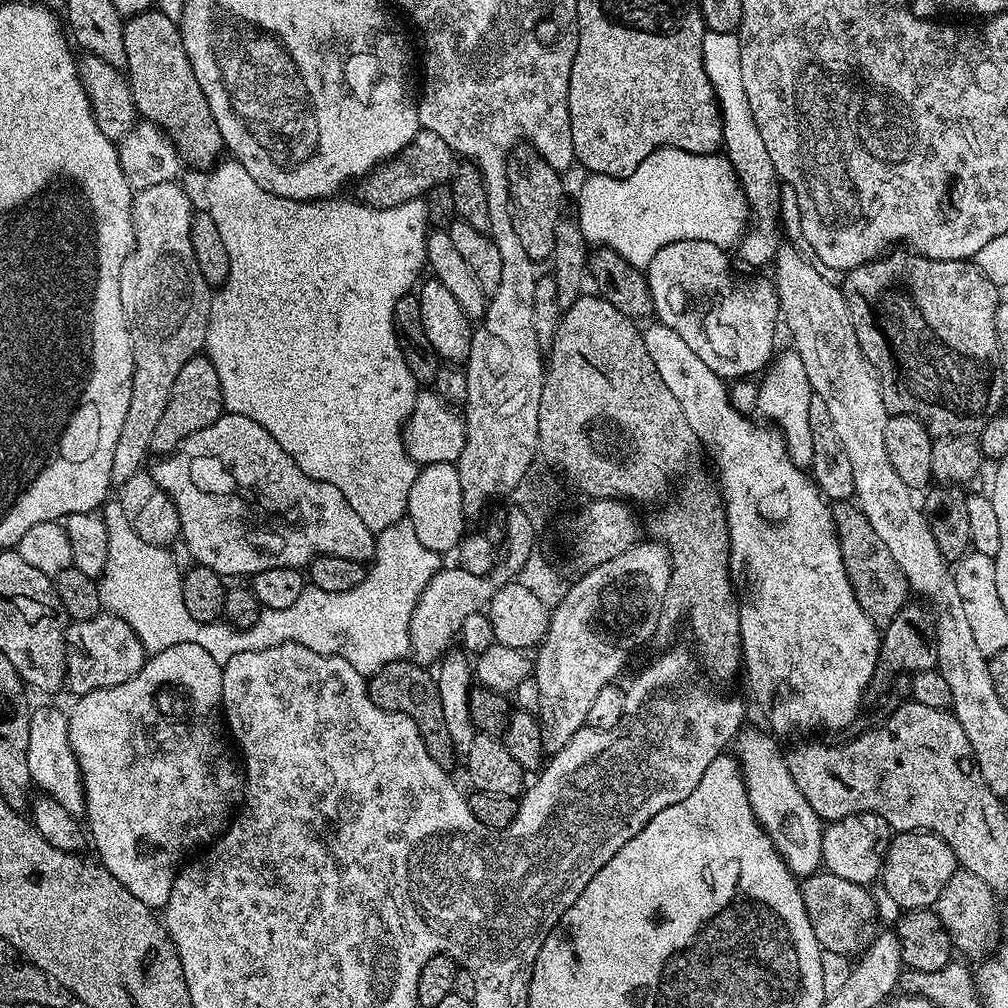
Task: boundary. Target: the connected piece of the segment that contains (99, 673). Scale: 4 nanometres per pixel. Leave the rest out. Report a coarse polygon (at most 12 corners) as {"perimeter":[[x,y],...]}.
{"perimeter":[[122,618],[72,622],[66,688],[79,698],[142,670],[146,653]]}

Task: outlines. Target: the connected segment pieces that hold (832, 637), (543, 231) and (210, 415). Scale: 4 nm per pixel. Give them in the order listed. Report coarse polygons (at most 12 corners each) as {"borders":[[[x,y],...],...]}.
{"borders":[[[670,326],[716,451],[742,672],[773,733],[846,727],[881,633],[829,501]],[[531,150],[508,162],[514,230],[551,261],[562,218],[558,173]],[[204,354],[178,370],[150,438],[173,452],[224,413],[218,370]]]}

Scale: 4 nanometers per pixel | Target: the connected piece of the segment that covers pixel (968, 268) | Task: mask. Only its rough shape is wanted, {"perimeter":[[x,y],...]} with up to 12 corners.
{"perimeter":[[892,250],[842,291],[891,415],[972,438],[1005,407],[1001,289]]}

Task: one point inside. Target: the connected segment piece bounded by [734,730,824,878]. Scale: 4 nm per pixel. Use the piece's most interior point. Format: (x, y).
(796, 832)

